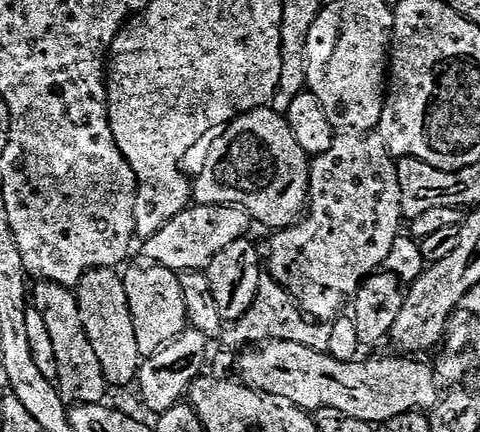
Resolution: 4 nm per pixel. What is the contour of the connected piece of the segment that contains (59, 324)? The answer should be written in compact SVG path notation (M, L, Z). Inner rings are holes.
M45 281L35 282L32 287L32 307L42 314L42 323L46 326L46 335L50 338L50 347L54 350L54 359L58 362L60 369L56 376L56 387L63 400L71 404L99 403L106 398L108 384L101 369L101 363L97 360L96 352L89 344L88 333L85 332L84 325L81 323L80 309L78 308L77 294L71 288L62 287L59 283L47 283Z

